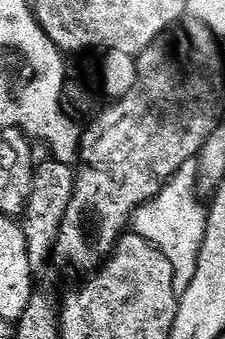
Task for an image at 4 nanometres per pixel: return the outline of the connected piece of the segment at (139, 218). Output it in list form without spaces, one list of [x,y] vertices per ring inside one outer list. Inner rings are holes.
[[[195,164],[182,166],[175,177],[163,187],[155,198],[139,206],[132,214],[131,228],[142,239],[146,239],[174,267],[174,291],[181,294],[194,283],[194,271],[198,271],[198,255],[202,251],[202,239],[208,226],[208,209],[196,198],[198,194],[198,169]]]

